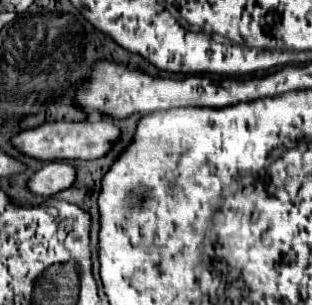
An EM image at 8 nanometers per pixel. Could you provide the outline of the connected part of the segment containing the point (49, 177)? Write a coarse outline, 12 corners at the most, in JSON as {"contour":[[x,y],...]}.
{"contour":[[52,161],[34,173],[28,187],[50,197],[76,181],[76,165]]}

